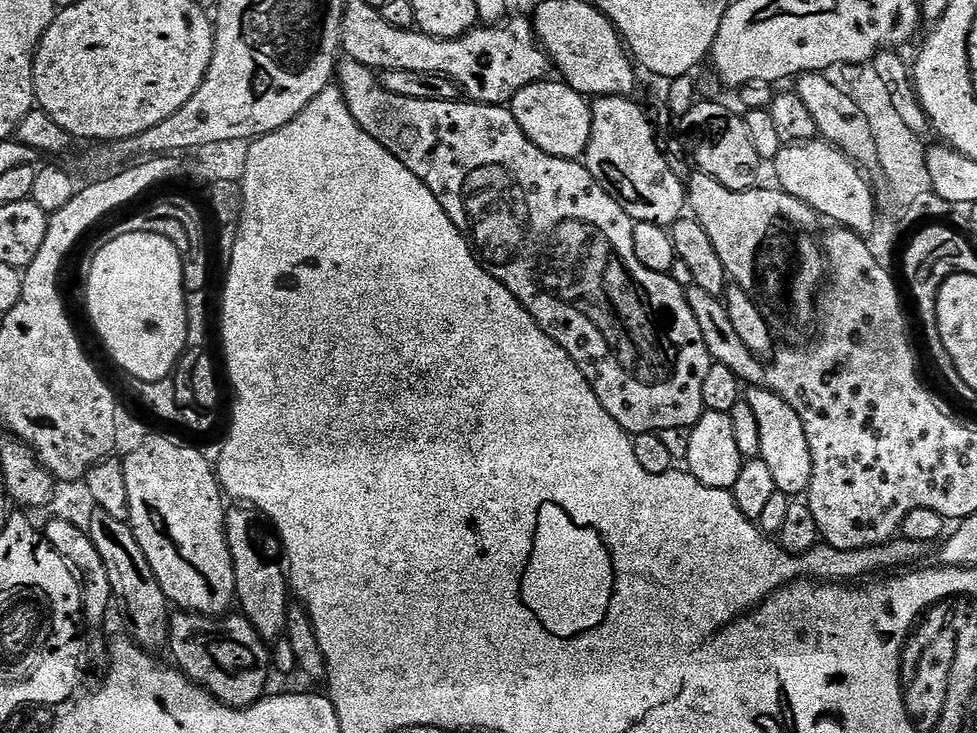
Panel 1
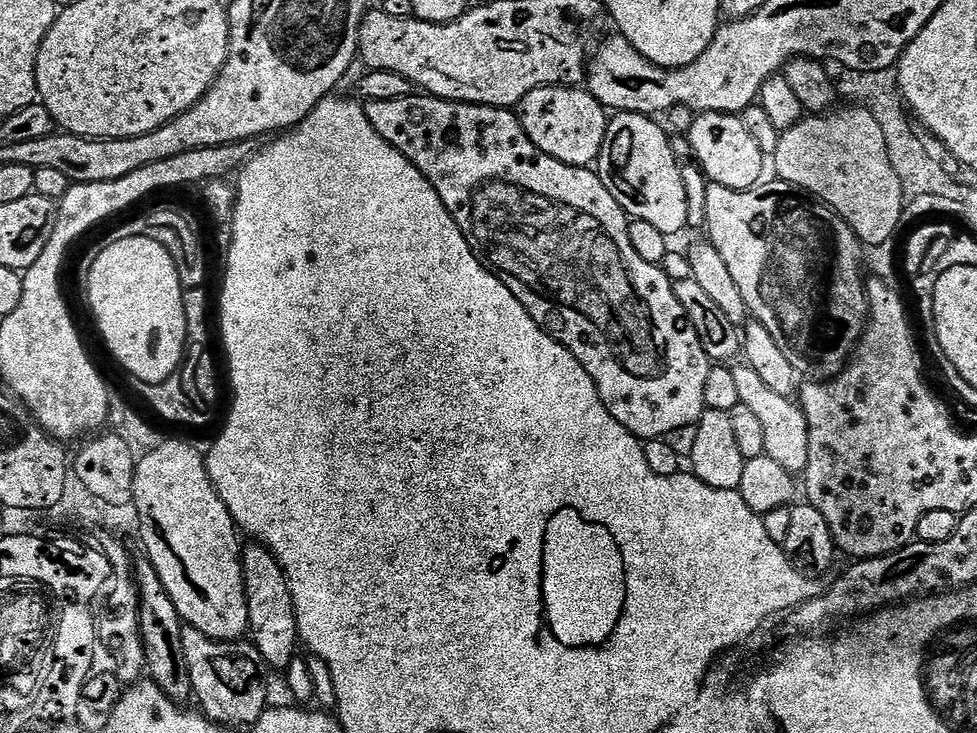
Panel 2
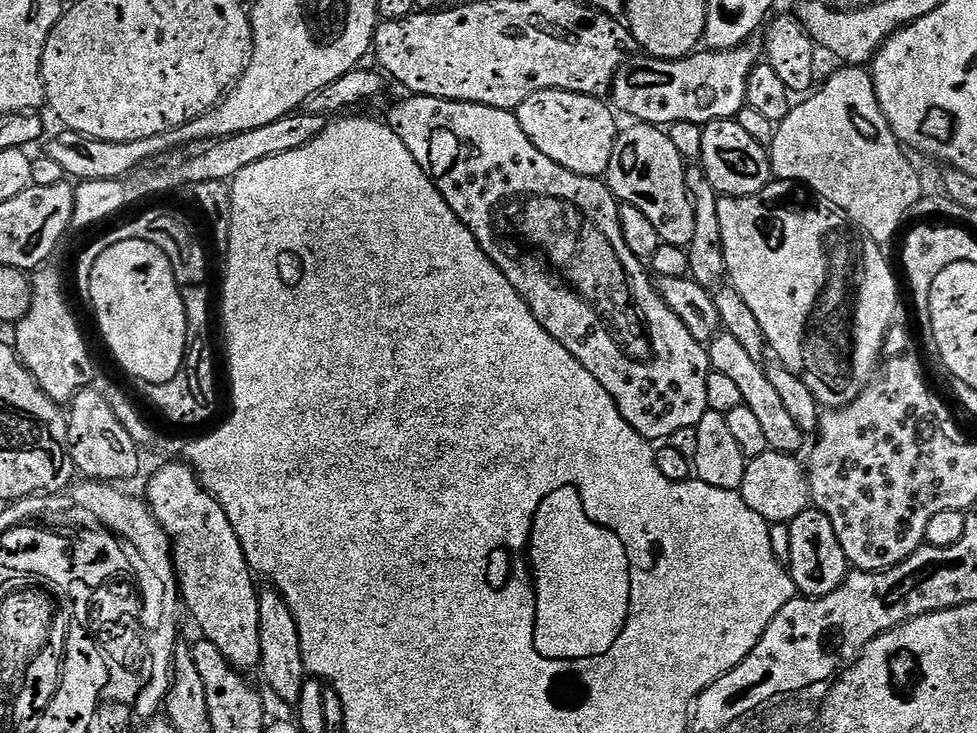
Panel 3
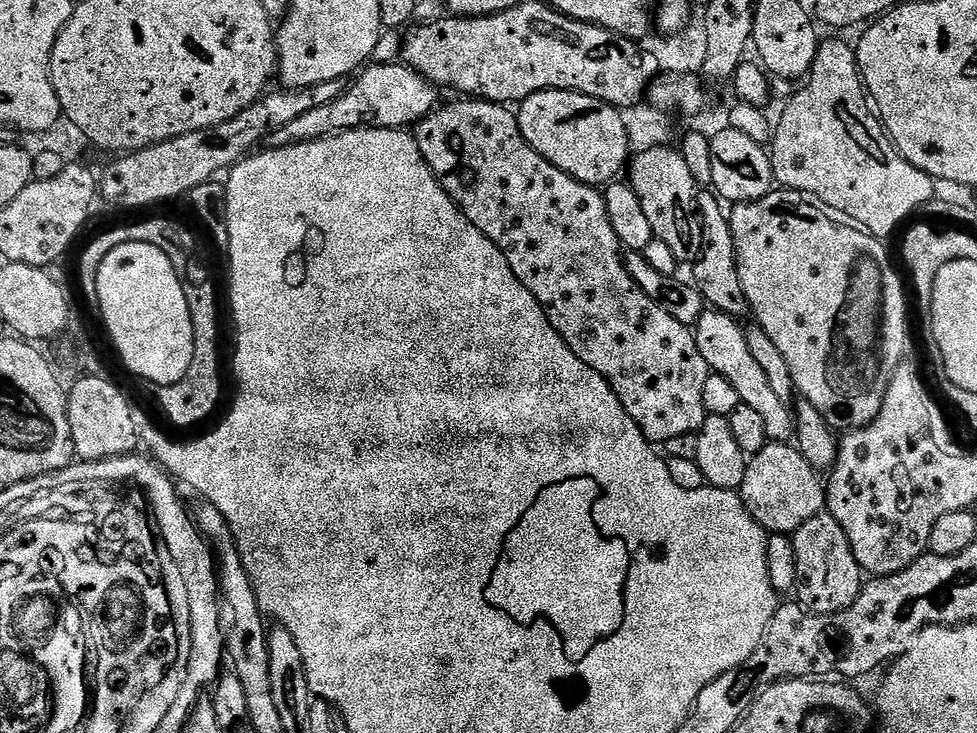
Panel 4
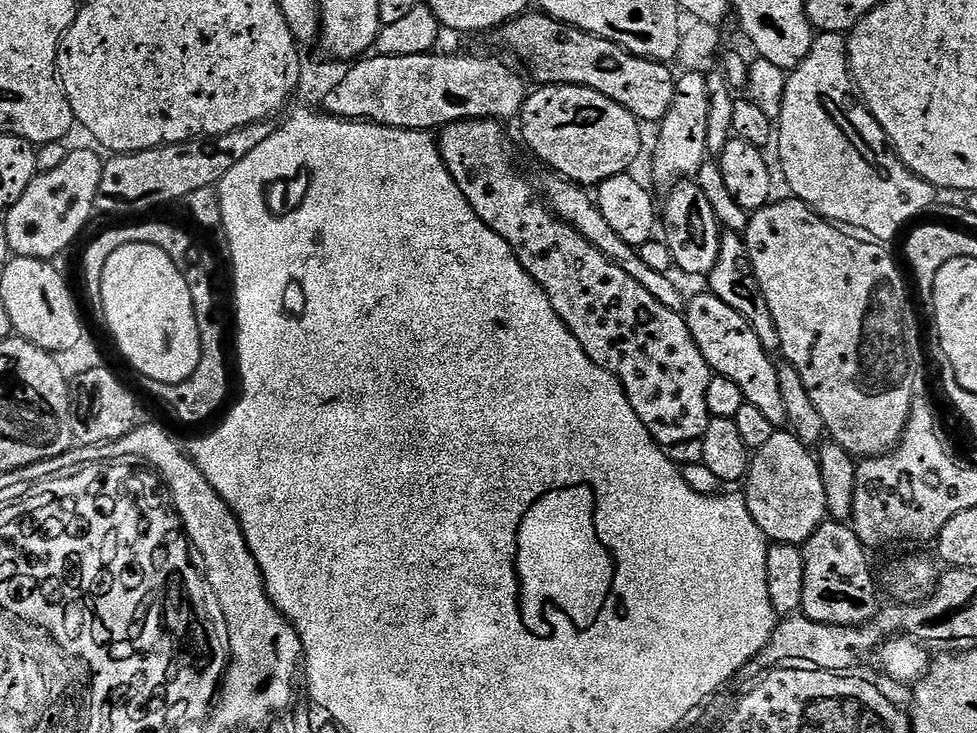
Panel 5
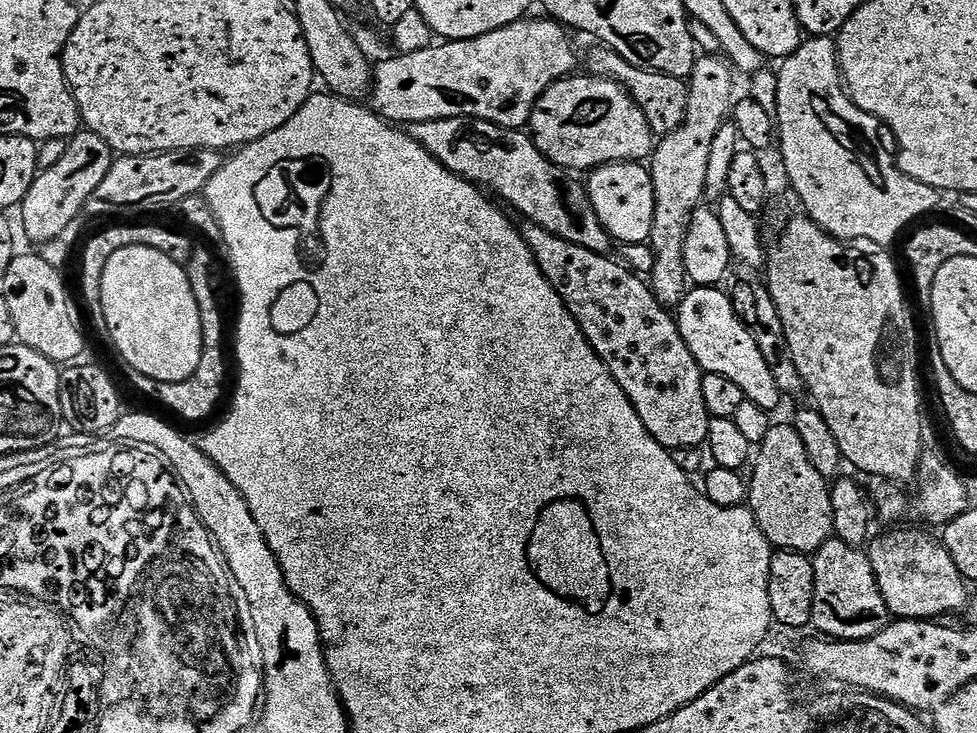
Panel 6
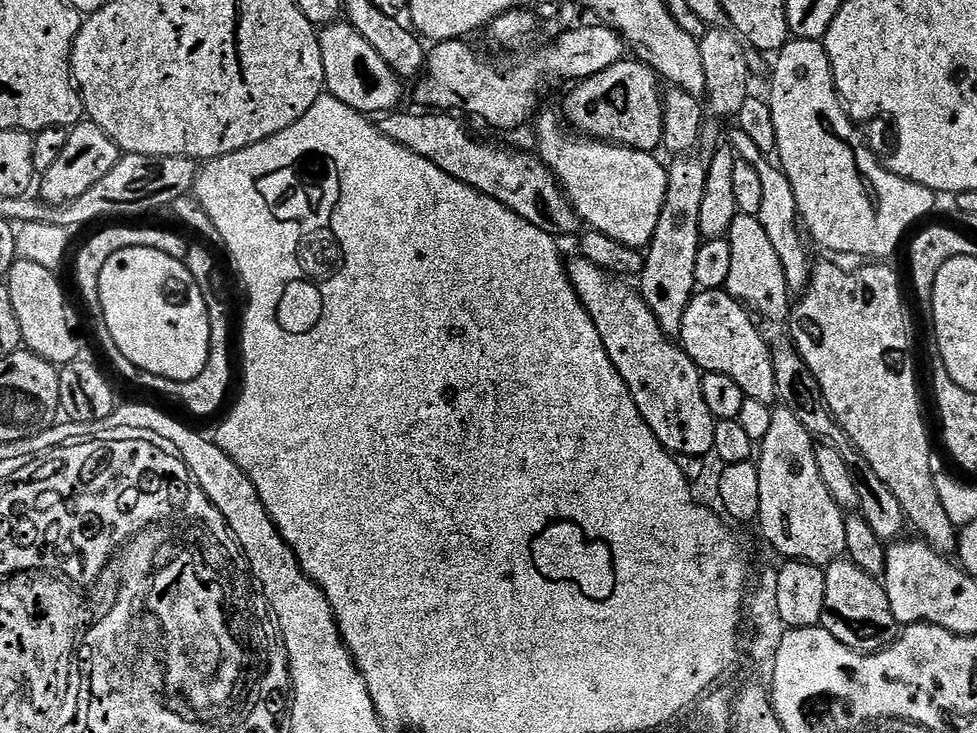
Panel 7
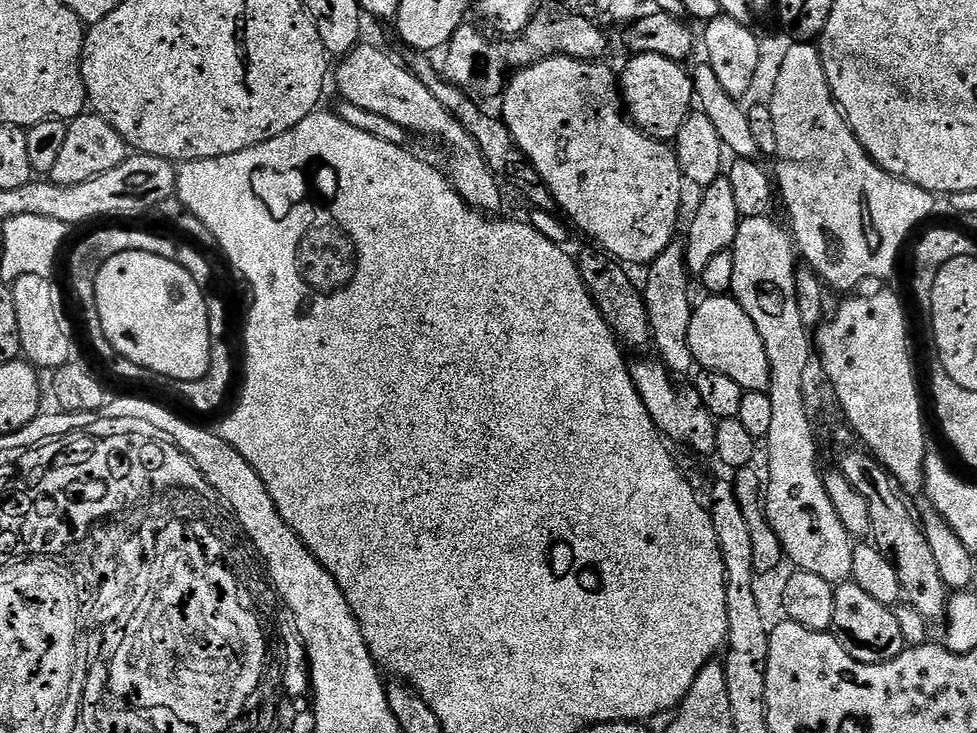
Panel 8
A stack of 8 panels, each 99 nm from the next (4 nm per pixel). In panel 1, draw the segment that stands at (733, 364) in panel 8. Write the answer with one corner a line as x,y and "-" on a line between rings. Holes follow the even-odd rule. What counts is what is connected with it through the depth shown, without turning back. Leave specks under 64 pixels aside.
749,387
746,399
750,410
754,410
758,421
758,431
762,438
759,459
766,462
770,475
774,477
776,491
786,494
789,498
803,497
810,486
812,459
810,458
810,442
806,442
806,430
802,426
802,418
794,414
794,406
790,406
790,402
786,402
766,387

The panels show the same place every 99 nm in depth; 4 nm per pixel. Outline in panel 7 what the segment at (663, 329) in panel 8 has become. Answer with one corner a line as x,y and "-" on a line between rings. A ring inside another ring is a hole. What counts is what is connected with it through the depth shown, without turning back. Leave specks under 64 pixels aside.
696,154
673,160
676,161
667,165
666,202
662,206
662,214
658,214
658,230
654,230
654,238
646,249
644,268
638,277
638,291
650,306
654,318
658,318
658,326
662,326
668,336
676,338
682,330
686,306
698,288
694,278
694,262
698,260
702,243
698,214
702,210
702,194
706,194
708,166

